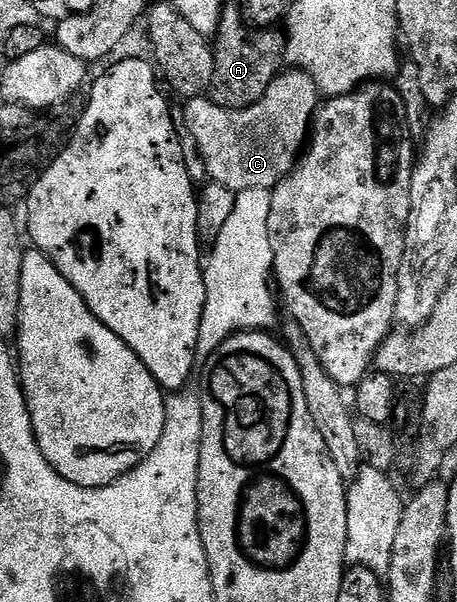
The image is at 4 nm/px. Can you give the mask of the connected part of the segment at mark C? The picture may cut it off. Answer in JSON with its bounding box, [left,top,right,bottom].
[184,71,319,194]

